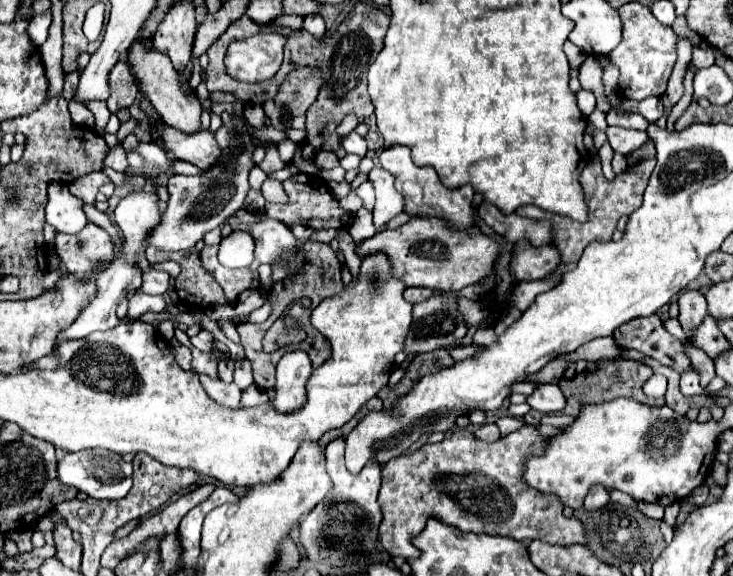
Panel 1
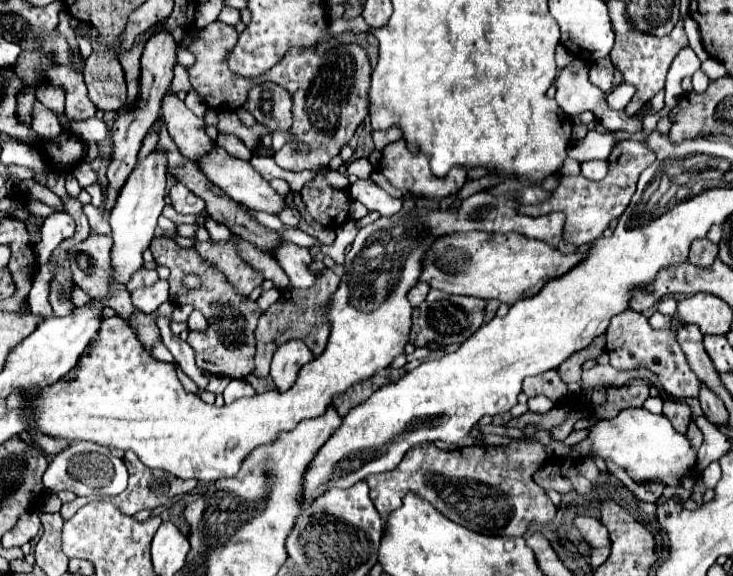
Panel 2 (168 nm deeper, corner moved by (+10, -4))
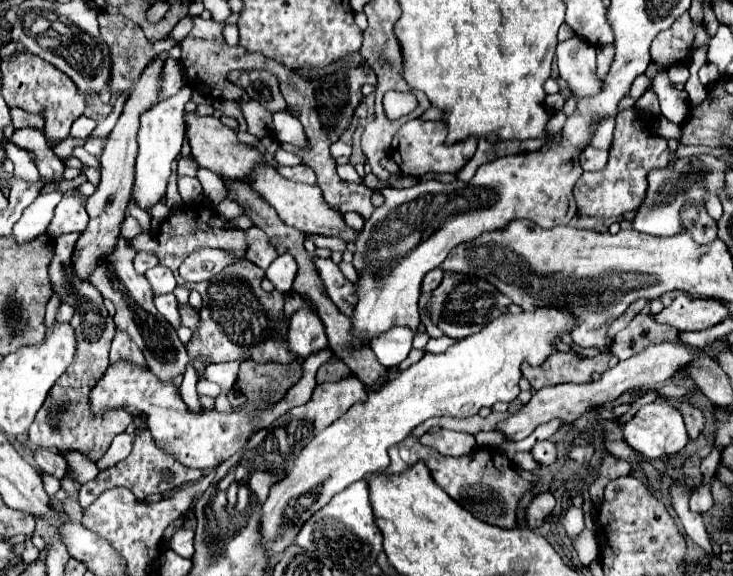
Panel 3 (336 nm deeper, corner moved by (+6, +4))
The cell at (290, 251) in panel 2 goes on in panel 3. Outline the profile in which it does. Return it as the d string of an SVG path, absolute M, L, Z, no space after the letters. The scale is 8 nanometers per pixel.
M313 257L313 263L317 269L317 275L321 277L321 281L325 285L327 295L333 299L333 303L339 307L339 311L349 317L349 313L353 311L353 305L357 303L357 297L353 297L353 283L343 277L339 267L331 259Z

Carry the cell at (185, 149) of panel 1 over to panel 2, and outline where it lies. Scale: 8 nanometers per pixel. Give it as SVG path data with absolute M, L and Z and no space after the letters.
M215 147L211 153L207 153L201 161L199 161L199 167L203 169L203 173L207 175L207 179L211 183L215 183L217 187L221 187L233 201L245 205L247 209L253 209L253 211L265 211L265 213L271 213L271 215L279 215L287 203L285 203L285 197L279 195L271 185L269 181L265 181L253 167L249 161L241 161L241 159L235 159L231 157L225 149L221 147Z

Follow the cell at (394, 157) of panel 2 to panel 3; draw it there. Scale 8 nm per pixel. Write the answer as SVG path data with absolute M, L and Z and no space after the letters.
M407 121L395 135L395 161L403 175L421 177L427 173L459 173L463 165L475 155L477 139L459 141L457 145L445 145L445 125L441 121Z

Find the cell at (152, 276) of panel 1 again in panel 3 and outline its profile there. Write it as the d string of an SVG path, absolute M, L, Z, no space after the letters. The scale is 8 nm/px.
M137 253L137 257L135 257L135 269L143 275L147 269L151 269L153 265L157 265L159 261L157 261L157 257L155 255L151 255L151 253Z

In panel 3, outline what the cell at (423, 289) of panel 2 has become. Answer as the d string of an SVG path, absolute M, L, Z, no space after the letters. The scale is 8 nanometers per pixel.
M433 269L433 271L429 271L429 273L425 275L423 283L421 283L421 291L423 291L423 293L431 293L433 289L437 289L437 285L441 283L441 279L443 279L441 269Z

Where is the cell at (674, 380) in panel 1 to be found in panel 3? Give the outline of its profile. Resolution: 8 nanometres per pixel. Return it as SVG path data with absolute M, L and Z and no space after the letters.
M683 401L677 409L679 409L679 413L681 413L683 419L685 419L685 425L687 425L687 433L689 433L689 437L691 437L691 439L697 439L699 433L701 433L701 429L703 429L703 425L705 425L705 417L703 417L701 409L693 407L693 405L687 403L687 401Z

